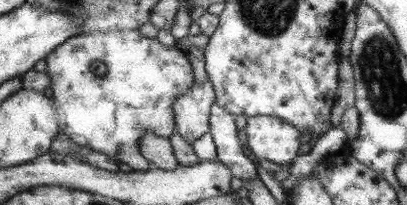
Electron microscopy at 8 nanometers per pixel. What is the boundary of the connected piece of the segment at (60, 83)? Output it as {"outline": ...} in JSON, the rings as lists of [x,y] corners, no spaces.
{"outline":[[[139,30],[133,31],[113,31],[111,33],[93,33],[89,35],[77,35],[73,38],[69,38],[62,45],[59,45],[57,49],[50,52],[49,56],[45,57],[47,65],[46,73],[50,78],[50,87],[53,90],[53,103],[55,111],[58,114],[59,122],[62,129],[60,132],[67,134],[71,141],[80,146],[87,146],[91,150],[96,150],[106,154],[109,158],[114,159],[124,169],[131,171],[146,171],[151,167],[151,162],[143,156],[140,150],[140,140],[146,132],[151,132],[160,136],[161,138],[168,139],[172,137],[174,131],[177,129],[176,122],[174,121],[174,104],[175,99],[179,98],[179,95],[183,95],[194,86],[194,67],[192,66],[187,54],[181,49],[174,47],[165,47],[159,43],[157,38],[149,39],[143,37]]]}

